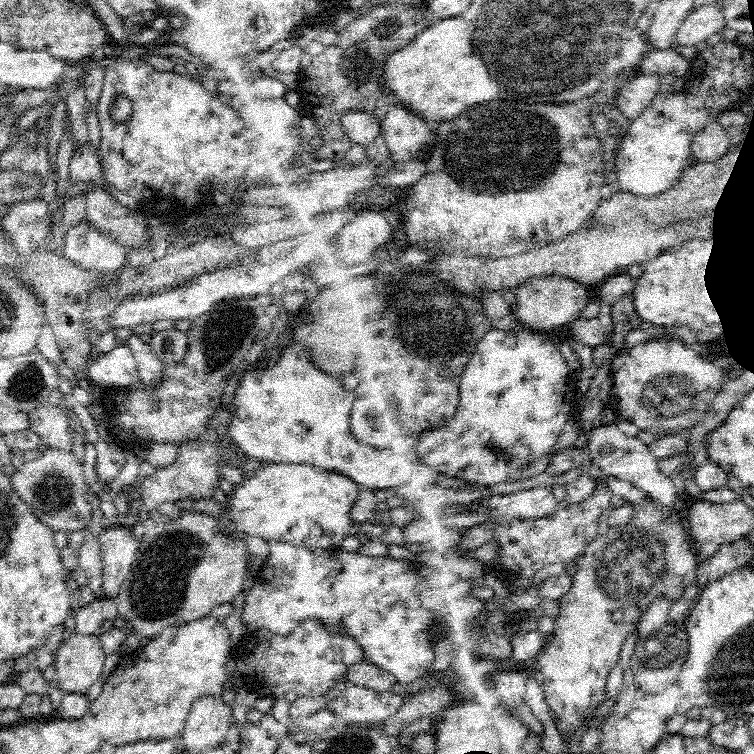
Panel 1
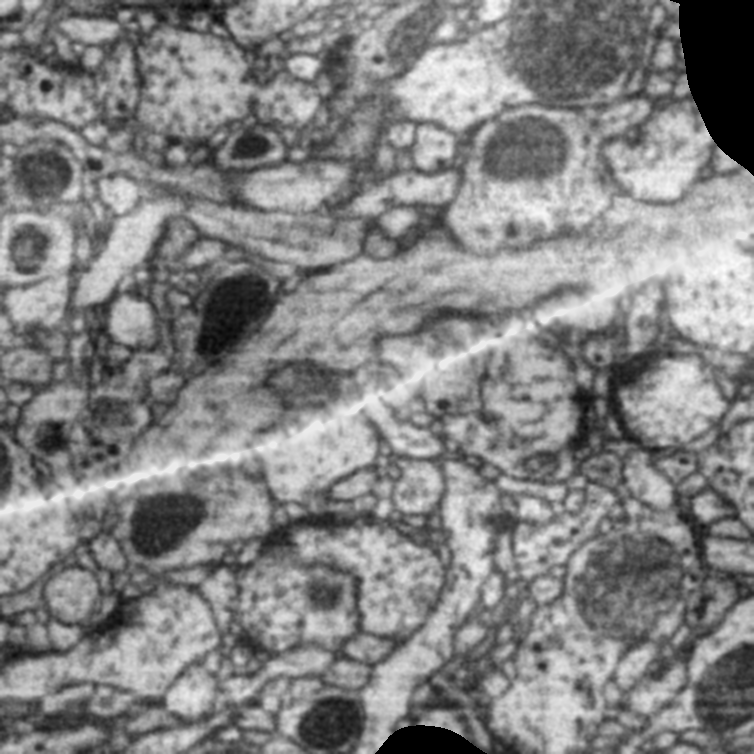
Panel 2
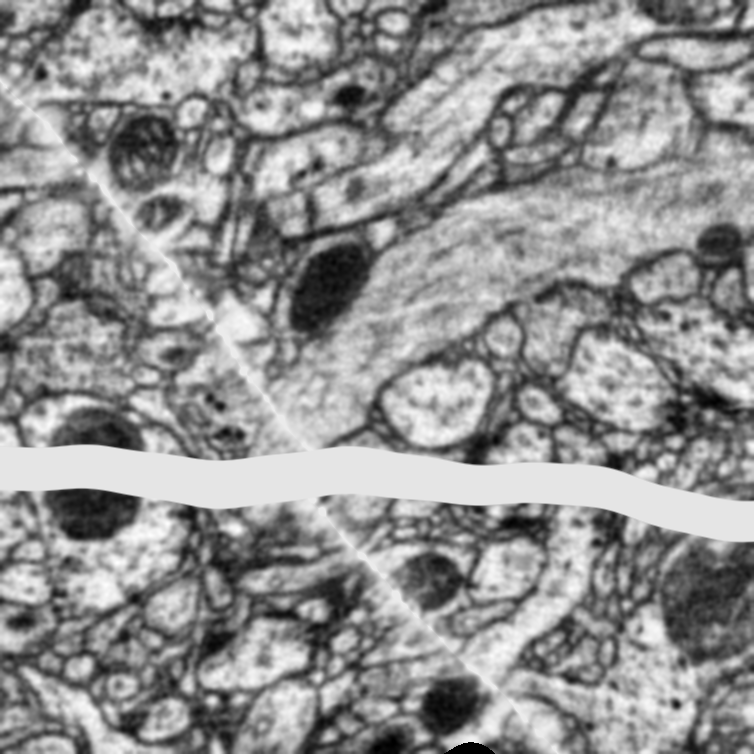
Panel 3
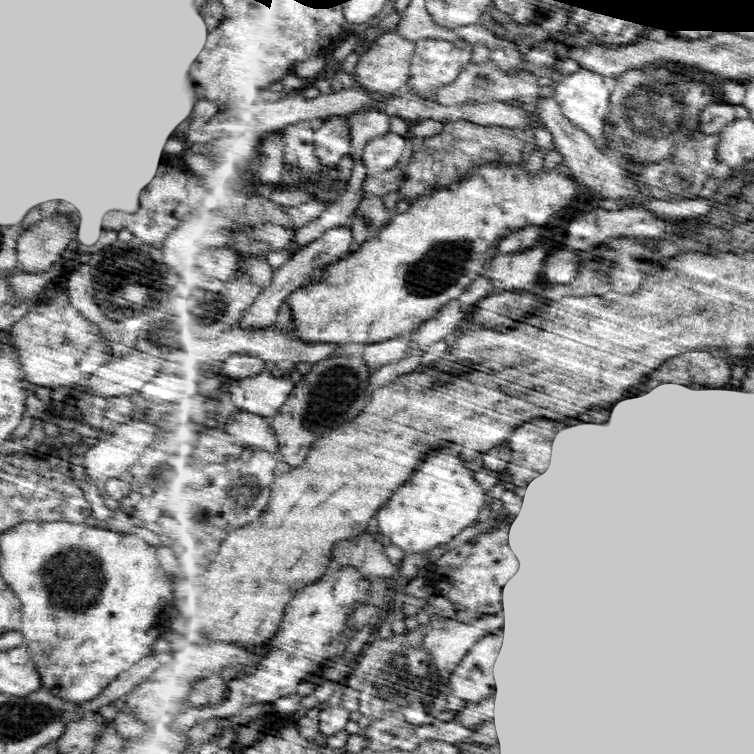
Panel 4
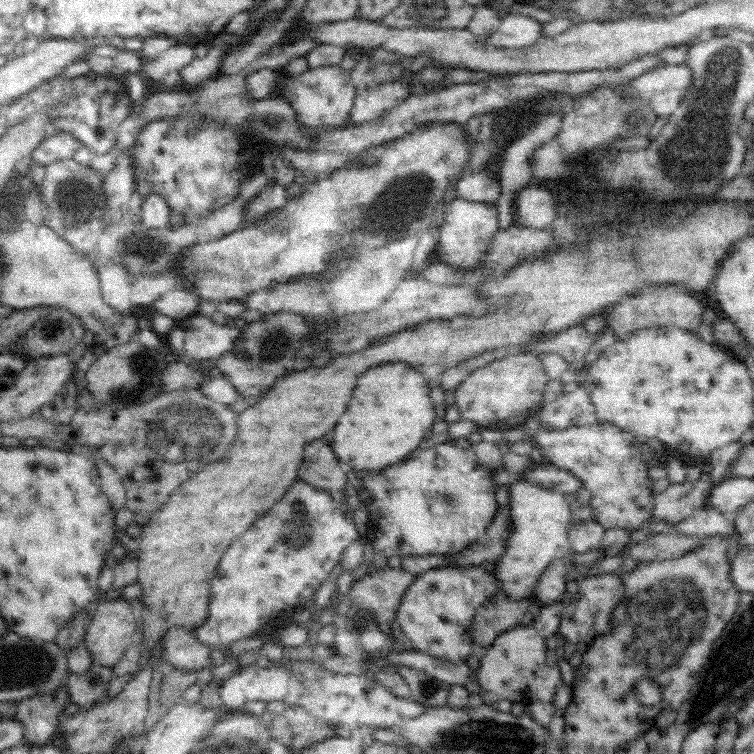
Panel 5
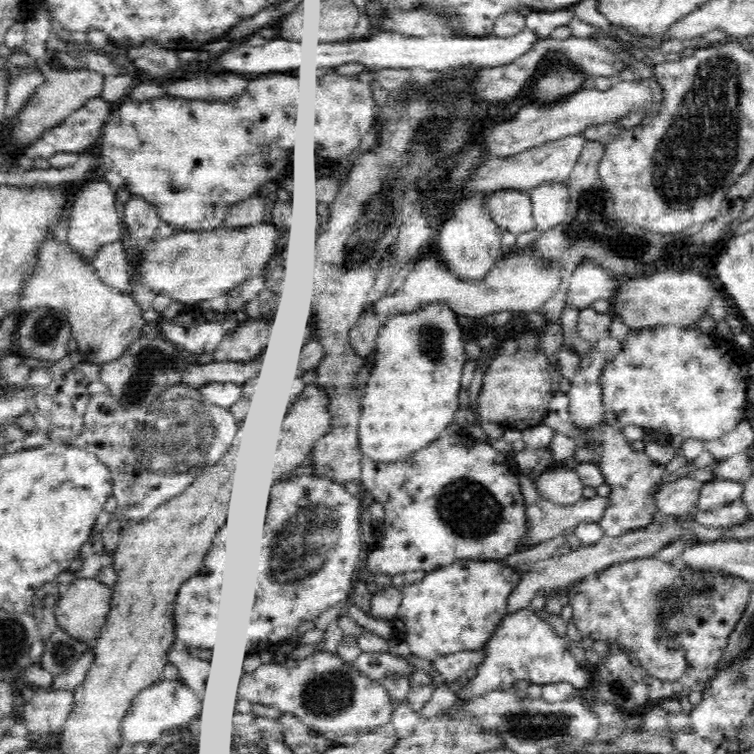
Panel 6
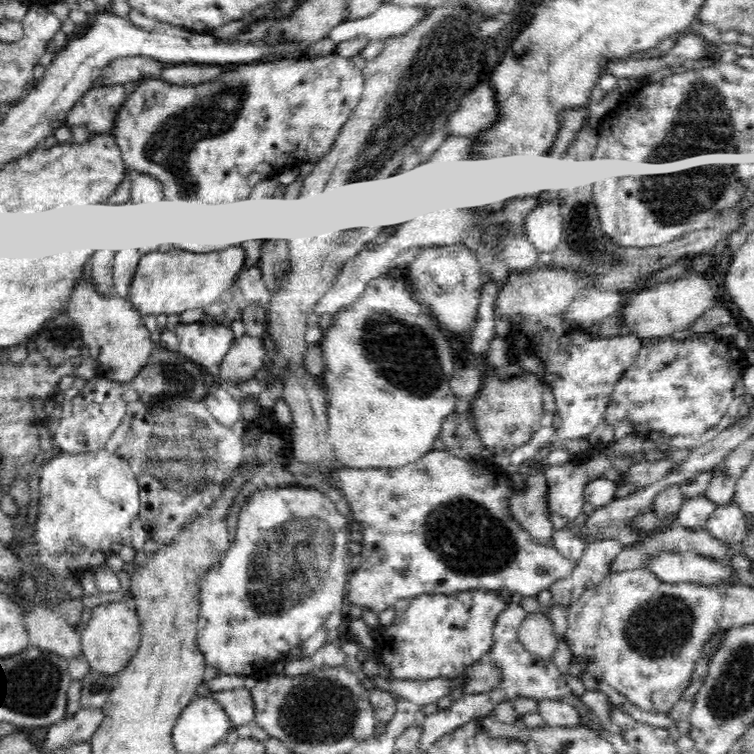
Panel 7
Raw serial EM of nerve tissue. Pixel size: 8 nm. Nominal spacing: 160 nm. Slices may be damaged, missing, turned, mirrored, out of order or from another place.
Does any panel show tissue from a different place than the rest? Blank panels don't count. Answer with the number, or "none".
none

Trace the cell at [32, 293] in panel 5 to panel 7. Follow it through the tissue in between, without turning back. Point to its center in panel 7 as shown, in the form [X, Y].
[118, 339]

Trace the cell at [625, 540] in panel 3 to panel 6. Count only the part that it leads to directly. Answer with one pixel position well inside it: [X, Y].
[522, 648]

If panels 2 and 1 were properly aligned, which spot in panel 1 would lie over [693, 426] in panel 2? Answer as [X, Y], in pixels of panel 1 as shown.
[682, 401]

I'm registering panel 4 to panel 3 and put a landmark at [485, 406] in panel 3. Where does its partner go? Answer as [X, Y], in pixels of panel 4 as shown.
[467, 530]

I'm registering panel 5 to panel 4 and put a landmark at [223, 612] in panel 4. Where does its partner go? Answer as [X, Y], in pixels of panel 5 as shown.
[176, 554]

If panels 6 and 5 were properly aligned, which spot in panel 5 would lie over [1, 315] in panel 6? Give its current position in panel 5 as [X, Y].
[5, 314]

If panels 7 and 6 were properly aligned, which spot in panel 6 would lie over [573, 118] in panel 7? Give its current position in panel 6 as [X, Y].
[585, 126]

